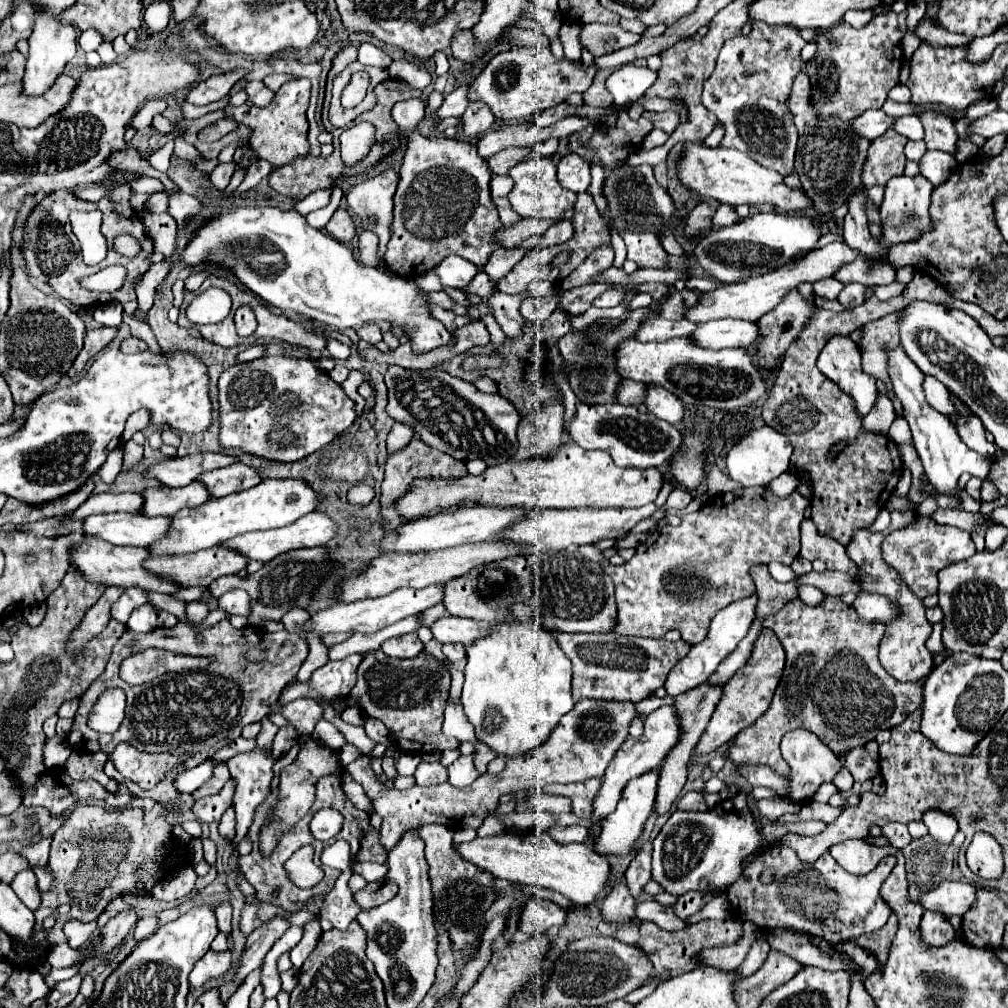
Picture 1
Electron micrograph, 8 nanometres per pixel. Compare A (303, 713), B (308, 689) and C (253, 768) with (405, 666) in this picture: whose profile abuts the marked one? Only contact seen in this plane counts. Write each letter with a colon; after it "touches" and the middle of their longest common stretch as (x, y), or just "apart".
A: apart
B: touches (356, 674)
C: apart

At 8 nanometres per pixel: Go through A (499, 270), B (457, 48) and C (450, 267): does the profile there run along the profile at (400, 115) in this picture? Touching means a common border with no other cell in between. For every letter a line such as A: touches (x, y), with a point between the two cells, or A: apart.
A: touches (489, 256)
B: apart
C: touches (460, 256)

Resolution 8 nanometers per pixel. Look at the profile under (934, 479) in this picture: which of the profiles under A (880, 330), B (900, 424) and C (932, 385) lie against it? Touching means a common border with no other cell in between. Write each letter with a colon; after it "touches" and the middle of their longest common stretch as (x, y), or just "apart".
A: touches (888, 369)
B: touches (910, 430)
C: touches (929, 403)

